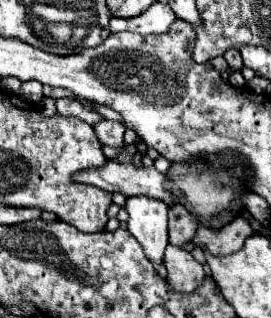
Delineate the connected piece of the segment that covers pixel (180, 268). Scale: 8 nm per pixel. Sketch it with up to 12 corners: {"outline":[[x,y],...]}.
{"outline":[[167,245],[167,287],[193,293],[205,271],[193,255]]}

